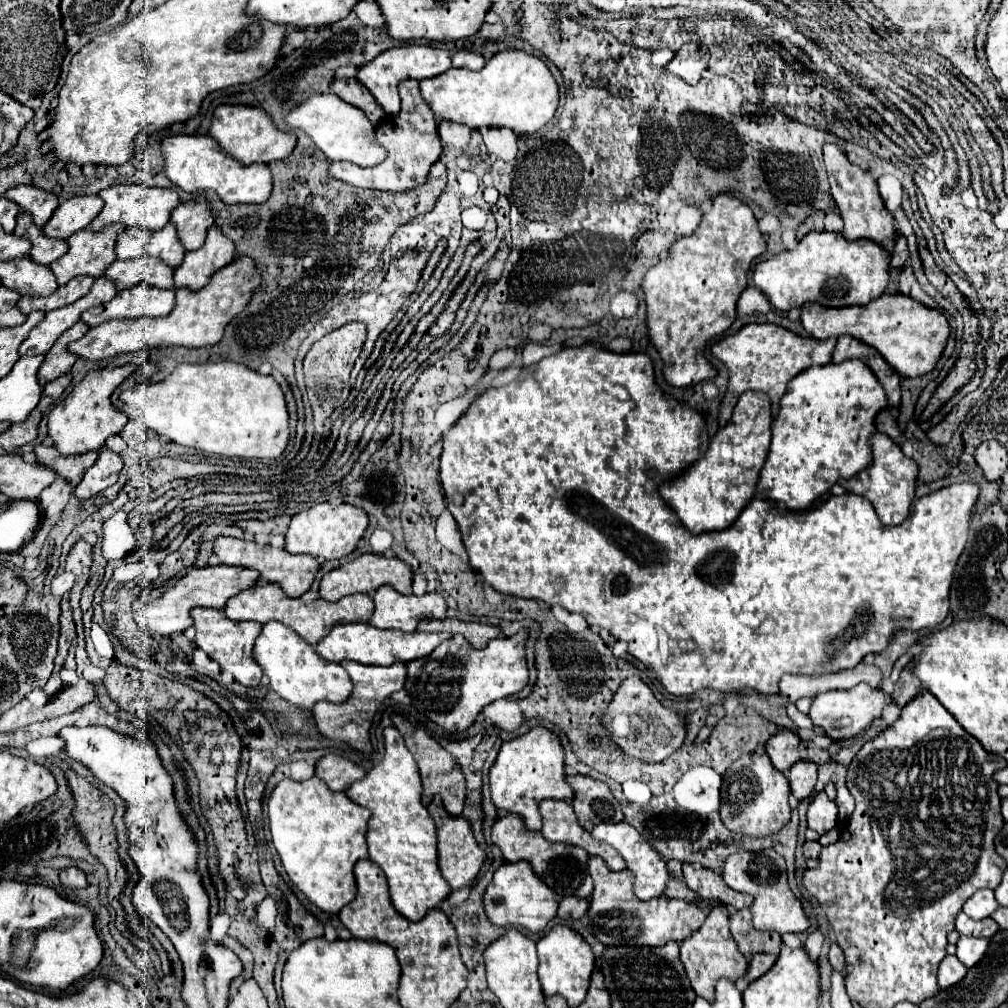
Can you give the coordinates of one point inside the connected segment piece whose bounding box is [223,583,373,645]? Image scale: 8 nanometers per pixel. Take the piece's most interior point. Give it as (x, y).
(311, 621)

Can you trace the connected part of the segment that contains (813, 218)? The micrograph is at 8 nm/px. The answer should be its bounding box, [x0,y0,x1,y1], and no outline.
[797,211,825,239]

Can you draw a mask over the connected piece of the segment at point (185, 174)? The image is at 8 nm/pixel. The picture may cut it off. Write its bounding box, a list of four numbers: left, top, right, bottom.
[161,135,271,205]

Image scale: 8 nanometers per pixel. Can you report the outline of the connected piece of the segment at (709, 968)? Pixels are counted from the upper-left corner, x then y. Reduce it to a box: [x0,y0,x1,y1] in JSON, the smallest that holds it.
[679,905,747,1001]

